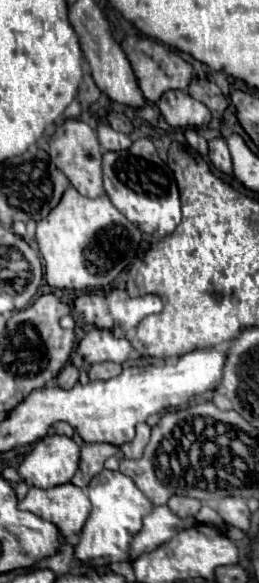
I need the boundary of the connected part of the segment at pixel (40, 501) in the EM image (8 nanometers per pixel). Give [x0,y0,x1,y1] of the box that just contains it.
[18,484,90,538]

